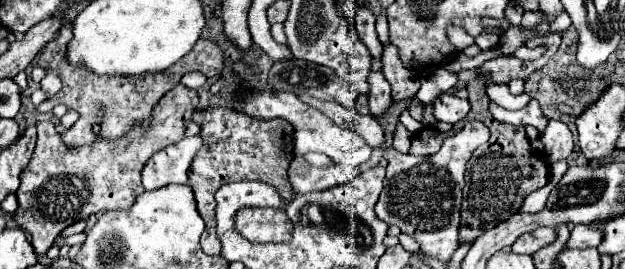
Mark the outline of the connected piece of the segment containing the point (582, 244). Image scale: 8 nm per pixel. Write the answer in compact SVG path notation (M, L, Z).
M580 225L580 227L574 227L572 229L570 241L566 243L566 247L572 247L572 249L597 248L600 241L602 241L602 229L588 227L588 225Z

